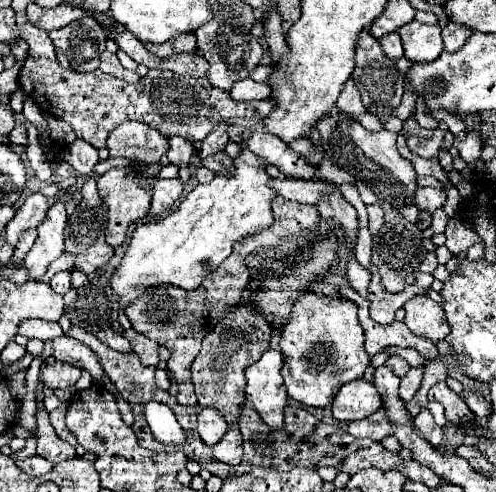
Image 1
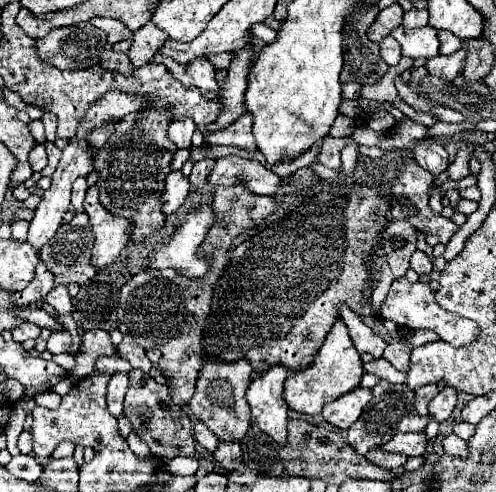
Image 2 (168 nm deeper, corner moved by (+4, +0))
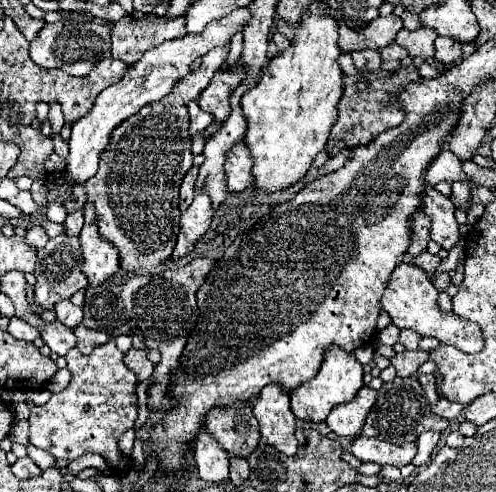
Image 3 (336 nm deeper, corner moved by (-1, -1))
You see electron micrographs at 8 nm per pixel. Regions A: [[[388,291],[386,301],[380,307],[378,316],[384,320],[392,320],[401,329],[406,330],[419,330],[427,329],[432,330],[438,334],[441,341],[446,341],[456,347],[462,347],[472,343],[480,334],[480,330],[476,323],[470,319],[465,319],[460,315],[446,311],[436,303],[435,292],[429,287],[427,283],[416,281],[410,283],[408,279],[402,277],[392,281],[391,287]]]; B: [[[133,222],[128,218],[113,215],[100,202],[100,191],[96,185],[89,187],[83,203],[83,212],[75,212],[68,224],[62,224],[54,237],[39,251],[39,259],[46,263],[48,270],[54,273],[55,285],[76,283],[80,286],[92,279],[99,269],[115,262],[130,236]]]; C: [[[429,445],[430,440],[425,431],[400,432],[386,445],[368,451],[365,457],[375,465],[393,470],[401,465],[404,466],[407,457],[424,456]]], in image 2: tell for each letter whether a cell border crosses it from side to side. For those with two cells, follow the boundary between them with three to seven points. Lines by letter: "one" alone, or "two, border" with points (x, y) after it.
A: one
B: two, border (83, 212), (88, 216), (94, 238), (90, 260), (98, 270)
C: two, border (379, 448), (401, 452), (406, 458)

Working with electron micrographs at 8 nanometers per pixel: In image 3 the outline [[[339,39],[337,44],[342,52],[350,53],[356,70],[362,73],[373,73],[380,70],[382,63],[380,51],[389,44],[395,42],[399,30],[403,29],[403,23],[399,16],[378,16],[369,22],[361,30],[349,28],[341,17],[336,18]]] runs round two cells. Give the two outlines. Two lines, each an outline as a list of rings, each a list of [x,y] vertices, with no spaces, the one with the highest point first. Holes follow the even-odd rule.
[[[394,14],[386,17],[379,15],[361,30],[349,28],[341,17],[337,17],[336,21],[339,31],[337,44],[344,53],[366,49],[381,51],[385,46],[395,42],[399,30],[403,29],[401,18]]]
[[[366,49],[350,52],[356,70],[362,73],[373,73],[374,75],[380,70],[382,63],[380,51]]]

